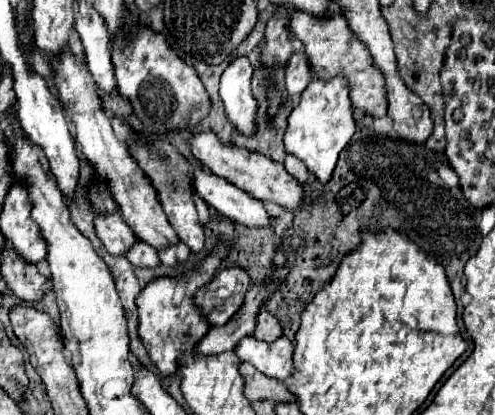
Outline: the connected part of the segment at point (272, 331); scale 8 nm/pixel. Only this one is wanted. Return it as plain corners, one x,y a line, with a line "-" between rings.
261,308
259,314
257,314
257,326
255,326
253,336
255,336
257,340
273,342
273,340
277,340
281,334
283,334
283,330
281,330
281,326
279,326
279,320
277,320
275,316
271,316
265,308

